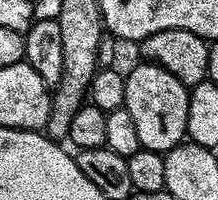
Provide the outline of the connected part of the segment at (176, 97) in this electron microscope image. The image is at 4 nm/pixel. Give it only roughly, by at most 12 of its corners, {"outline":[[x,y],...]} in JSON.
{"outline":[[138,63],[124,108],[143,149],[187,140],[190,89],[172,71]]}

